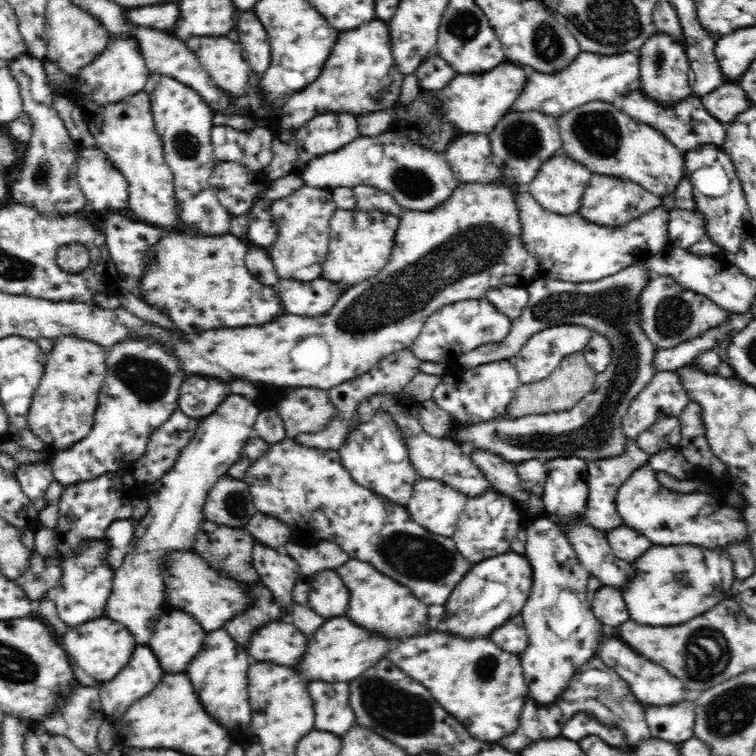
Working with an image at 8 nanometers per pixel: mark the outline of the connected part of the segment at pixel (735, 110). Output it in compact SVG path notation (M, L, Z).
M724 82L700 100L702 106L721 123L729 123L750 106L746 93L737 82Z

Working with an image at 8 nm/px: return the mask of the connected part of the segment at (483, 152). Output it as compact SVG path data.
M488 134L457 136L450 140L444 153L456 181L460 183L490 183L503 177L491 160Z

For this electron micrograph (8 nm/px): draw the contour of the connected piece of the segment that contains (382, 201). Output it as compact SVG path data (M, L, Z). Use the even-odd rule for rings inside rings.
M360 185L353 188L356 195L356 212L382 212L396 217L400 217L405 211L396 203L394 196L379 190L375 187Z

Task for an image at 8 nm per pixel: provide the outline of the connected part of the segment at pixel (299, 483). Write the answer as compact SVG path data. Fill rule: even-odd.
M286 437L271 444L270 452L251 464L244 479L252 493L257 512L286 524L293 532L293 539L304 547L312 546L317 541L336 543L344 552L348 552L349 558L372 564L378 572L410 588L410 592L428 606L446 604L453 588L472 568L470 562L458 552L457 543L452 537L438 536L426 530L414 521L407 507L397 505L358 484L342 464L336 450L319 450Z

